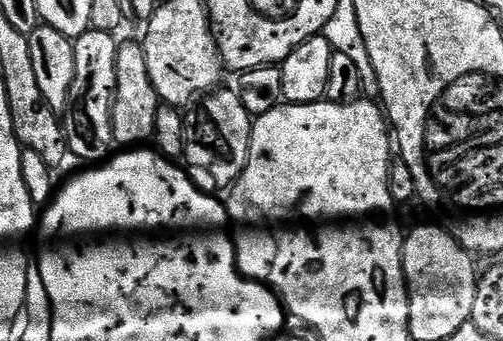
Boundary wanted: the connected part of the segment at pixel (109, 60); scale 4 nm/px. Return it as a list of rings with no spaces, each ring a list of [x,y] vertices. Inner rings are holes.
[[[89,29],[80,38],[74,39],[74,44],[75,75],[69,92],[69,103],[73,109],[62,115],[63,133],[68,151],[74,157],[76,154],[87,164],[99,164],[112,153],[111,146],[115,142],[111,131],[111,113],[117,88],[119,42],[115,34]]]

